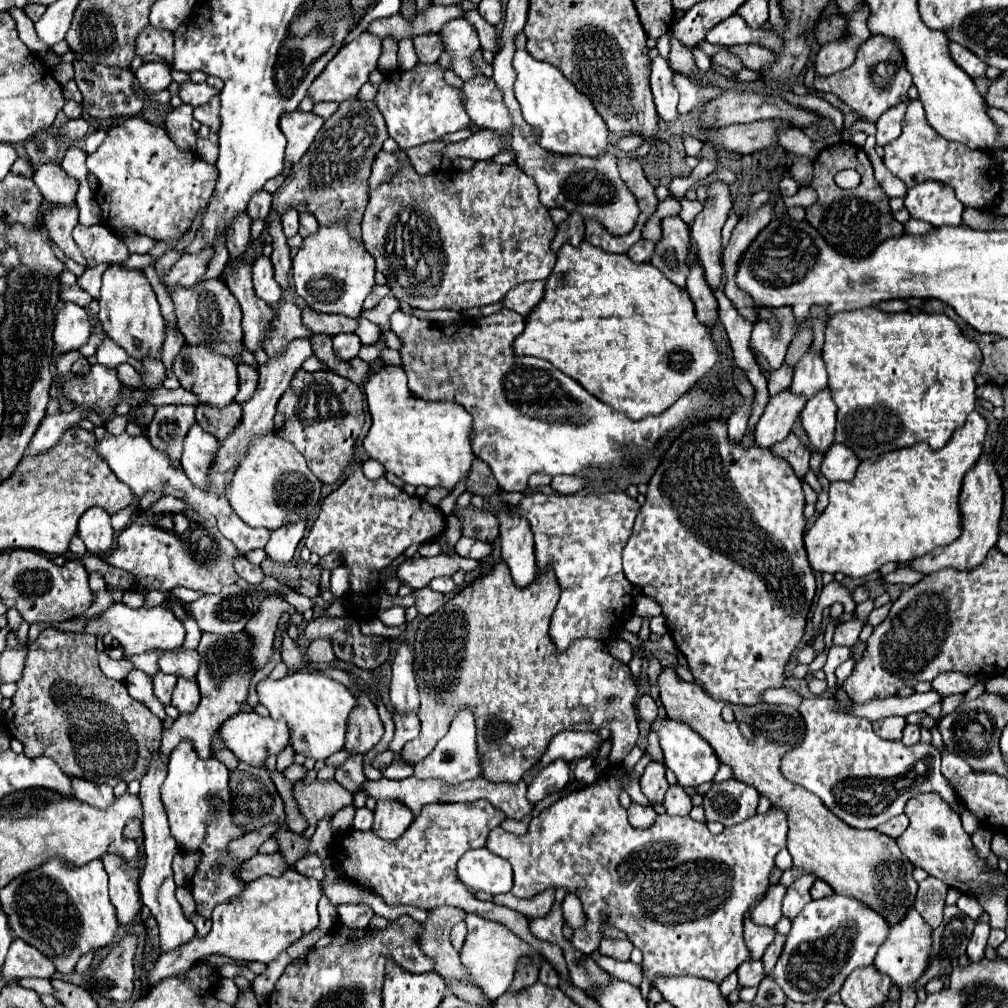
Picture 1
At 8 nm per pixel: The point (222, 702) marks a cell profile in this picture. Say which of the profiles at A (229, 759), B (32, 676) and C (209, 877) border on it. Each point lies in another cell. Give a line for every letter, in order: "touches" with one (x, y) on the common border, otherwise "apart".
A: touches (211, 743)
B: touches (161, 739)
C: touches (192, 747)

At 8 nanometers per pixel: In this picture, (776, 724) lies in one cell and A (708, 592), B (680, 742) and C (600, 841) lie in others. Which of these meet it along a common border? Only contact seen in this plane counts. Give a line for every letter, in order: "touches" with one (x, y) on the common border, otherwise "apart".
A: touches (711, 695)
B: touches (696, 733)
C: touches (786, 823)

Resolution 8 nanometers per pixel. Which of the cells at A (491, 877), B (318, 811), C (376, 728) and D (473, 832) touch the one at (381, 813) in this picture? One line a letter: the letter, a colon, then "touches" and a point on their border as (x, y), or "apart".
A: apart
B: apart
C: apart
D: touches (391, 840)

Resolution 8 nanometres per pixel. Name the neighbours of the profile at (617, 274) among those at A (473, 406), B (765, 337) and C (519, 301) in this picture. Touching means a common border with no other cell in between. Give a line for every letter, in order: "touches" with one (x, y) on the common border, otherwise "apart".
A: touches (588, 391)
B: apart
C: touches (539, 301)

